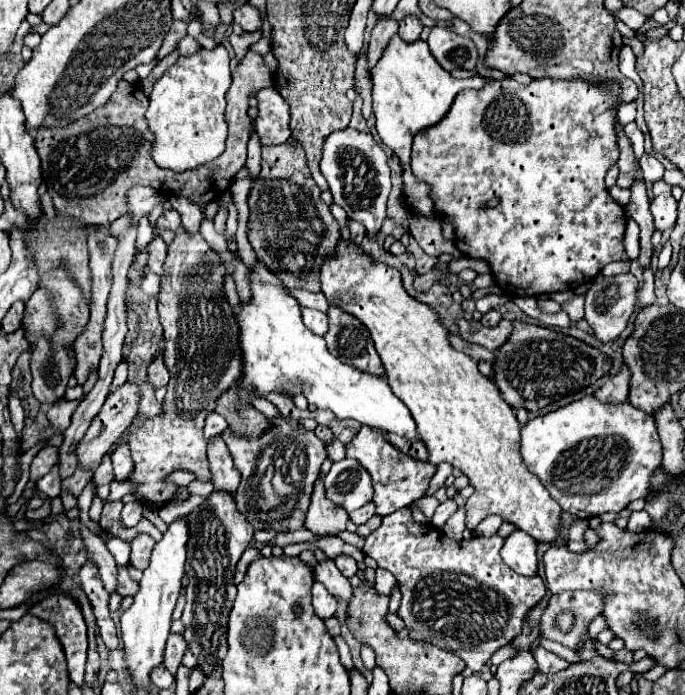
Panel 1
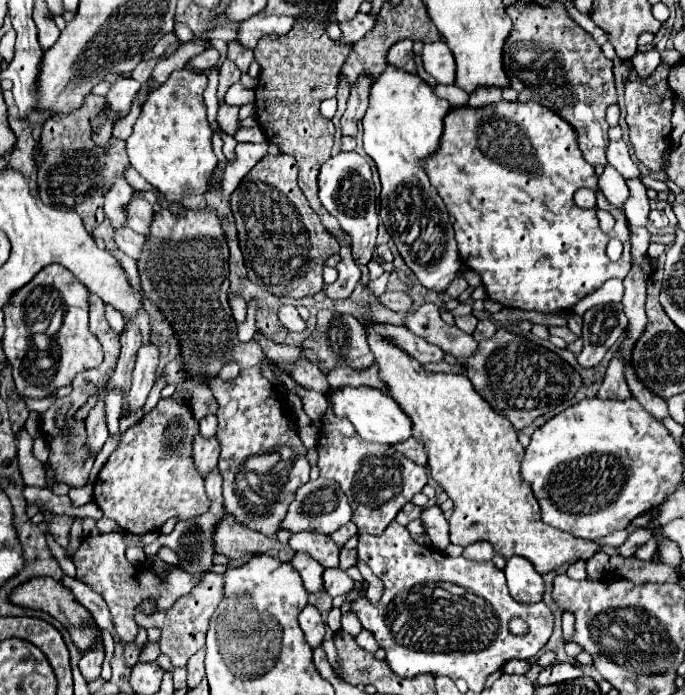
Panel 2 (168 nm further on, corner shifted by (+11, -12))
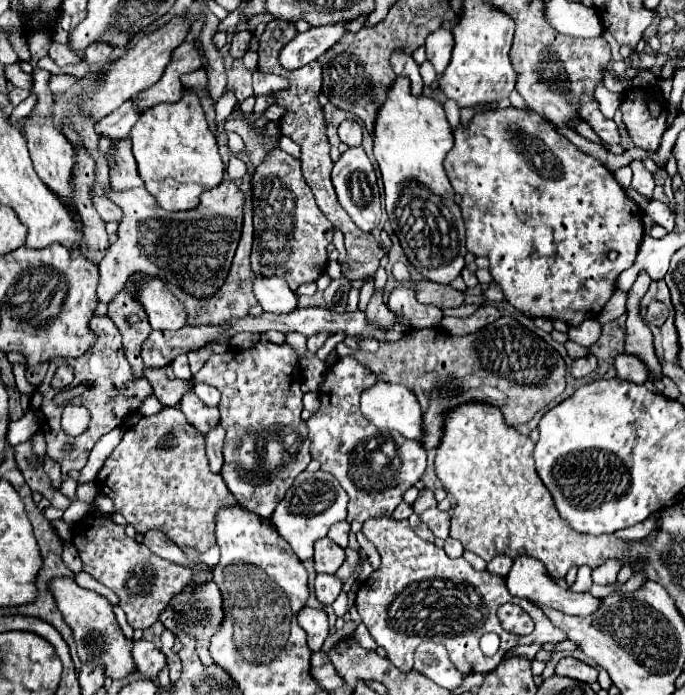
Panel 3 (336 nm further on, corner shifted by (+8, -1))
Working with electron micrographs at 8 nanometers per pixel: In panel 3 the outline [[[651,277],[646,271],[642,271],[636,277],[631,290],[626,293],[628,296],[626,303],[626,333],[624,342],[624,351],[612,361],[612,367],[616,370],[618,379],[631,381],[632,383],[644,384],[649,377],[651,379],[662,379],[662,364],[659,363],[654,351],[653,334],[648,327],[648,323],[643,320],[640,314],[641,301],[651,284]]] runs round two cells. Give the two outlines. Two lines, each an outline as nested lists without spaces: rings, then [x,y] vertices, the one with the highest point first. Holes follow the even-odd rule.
[[[642,271],[636,277],[631,290],[626,293],[626,333],[624,351],[622,354],[637,357],[647,366],[648,376],[651,379],[662,379],[662,364],[659,363],[654,351],[653,334],[648,323],[640,314],[641,301],[651,284],[651,277],[646,271]]]
[[[619,354],[612,361],[612,367],[616,370],[618,379],[644,384],[648,380],[648,369],[637,357]]]

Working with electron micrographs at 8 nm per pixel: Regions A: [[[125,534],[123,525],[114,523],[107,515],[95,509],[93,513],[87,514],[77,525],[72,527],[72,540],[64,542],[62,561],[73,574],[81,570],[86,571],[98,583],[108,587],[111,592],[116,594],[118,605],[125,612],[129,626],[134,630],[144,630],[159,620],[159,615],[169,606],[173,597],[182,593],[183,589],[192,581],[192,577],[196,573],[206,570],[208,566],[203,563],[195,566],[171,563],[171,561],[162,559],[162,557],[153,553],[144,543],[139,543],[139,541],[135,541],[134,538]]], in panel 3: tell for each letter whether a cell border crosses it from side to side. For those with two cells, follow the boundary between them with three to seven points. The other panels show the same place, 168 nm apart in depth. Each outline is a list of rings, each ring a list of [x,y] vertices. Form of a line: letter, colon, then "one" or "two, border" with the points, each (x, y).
A: two, border (72, 540), (71, 542), (80, 558), (82, 569)

